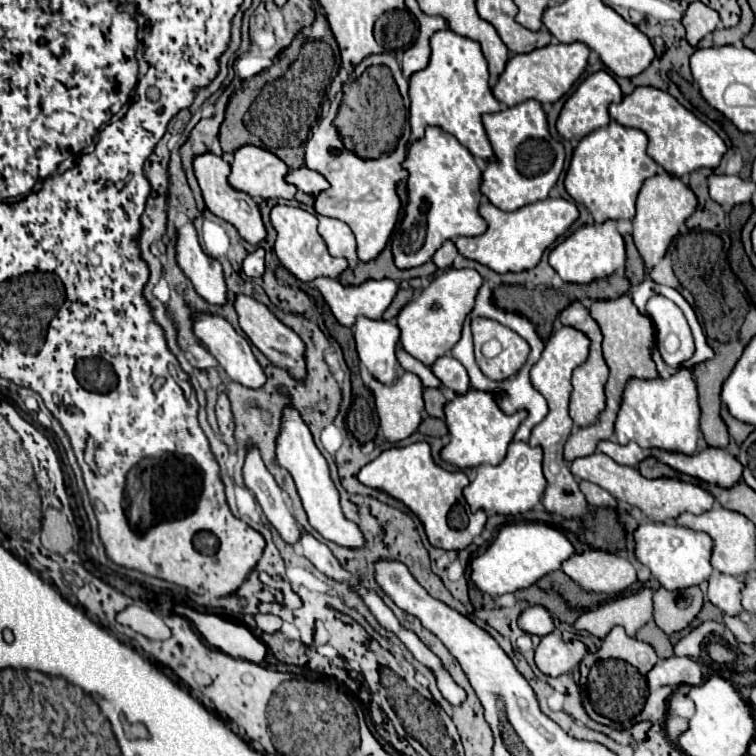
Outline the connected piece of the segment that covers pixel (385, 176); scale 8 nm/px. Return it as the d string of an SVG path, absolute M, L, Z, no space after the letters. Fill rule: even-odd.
M333 117L319 119L311 127L307 143L305 143L304 159L307 169L319 171L331 183L331 189L321 193L315 199L315 211L319 215L333 217L333 219L347 223L353 235L357 237L357 257L361 261L373 261L373 257L377 257L385 249L395 229L395 223L399 219L401 199L397 195L397 183L401 179L407 179L409 175L403 169L403 161L407 155L411 129L406 123L403 137L399 139L395 153L375 159L375 161L363 161L341 145L341 137L331 125L331 121ZM333 149L343 149L343 151L333 155Z

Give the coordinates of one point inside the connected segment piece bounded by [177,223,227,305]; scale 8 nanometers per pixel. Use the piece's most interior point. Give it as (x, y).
(206, 274)

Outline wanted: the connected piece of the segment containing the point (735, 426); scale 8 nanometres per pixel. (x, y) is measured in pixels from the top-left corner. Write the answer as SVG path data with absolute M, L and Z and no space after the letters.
M723 407L723 409L721 409L721 417L725 419L725 423L727 423L727 427L729 427L729 435L733 437L733 441L735 441L737 445L741 445L741 443L751 435L751 431L755 429L753 425L741 423L741 421L737 421L735 417L731 417L731 415L729 415L729 411L727 411L727 407Z

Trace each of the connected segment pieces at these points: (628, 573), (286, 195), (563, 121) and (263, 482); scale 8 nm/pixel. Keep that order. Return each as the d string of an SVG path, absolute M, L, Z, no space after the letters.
M583 551L581 555L573 555L569 557L563 565L561 565L563 573L575 581L581 589L591 591L591 593L605 593L605 595L617 595L621 591L625 591L629 585L633 585L637 581L637 573L633 569L633 565L613 553L605 553L605 551Z
M245 145L239 151L235 151L235 161L231 165L229 185L237 191L243 191L243 193L247 193L251 197L259 197L259 199L293 199L297 189L285 181L285 173L289 173L289 171L291 169L273 153L269 153L261 147Z
M597 71L593 75L589 75L579 87L577 91L567 99L559 119L557 119L557 131L561 137L565 139L583 139L585 135L589 135L591 131L599 129L599 127L605 127L609 123L609 103L613 101L621 101L623 99L623 93L615 81L615 77L607 71Z
M255 447L249 449L249 453L247 453L243 477L245 477L247 489L251 489L255 493L265 517L279 531L281 539L289 545L297 545L301 539L301 527L297 525L297 519L293 517L293 513L289 511L289 507L283 499L283 491L279 489L279 485L275 483L273 475L267 471L267 467L263 465L261 455Z

